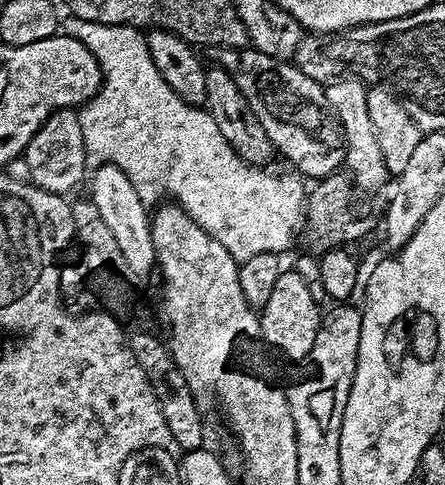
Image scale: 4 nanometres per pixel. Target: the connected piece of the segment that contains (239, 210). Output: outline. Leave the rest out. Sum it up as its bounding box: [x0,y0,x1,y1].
[66,16,306,263]

